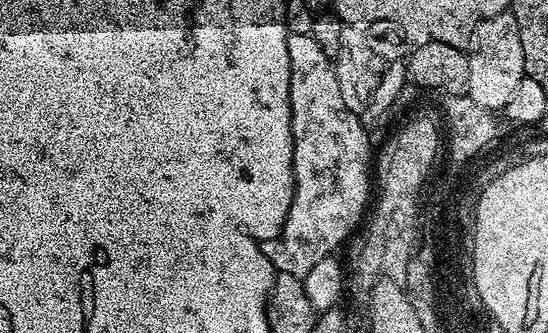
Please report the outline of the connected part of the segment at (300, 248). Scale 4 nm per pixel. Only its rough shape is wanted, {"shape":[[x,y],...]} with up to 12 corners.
{"shape":[[290,36],[293,201],[265,257],[303,278],[371,204],[370,133]]}

